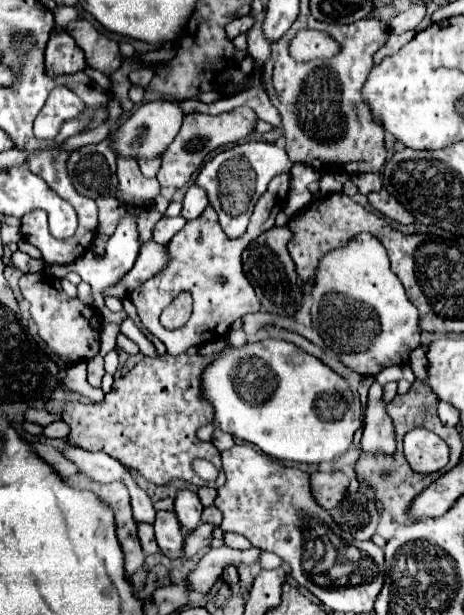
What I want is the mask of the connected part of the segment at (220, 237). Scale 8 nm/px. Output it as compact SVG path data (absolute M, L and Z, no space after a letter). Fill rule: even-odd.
M285 172L273 178L269 190L259 198L251 214L247 232L235 240L225 236L223 228L219 226L217 212L209 204L199 218L189 220L185 228L167 244L173 262L165 270L161 270L159 274L143 282L137 290L129 292L129 300L137 308L137 316L141 324L167 346L169 354L181 354L191 346L217 342L229 334L231 324L237 318L241 318L247 312L259 312L261 304L253 292L253 286L249 284L249 280L241 270L241 252L249 246L251 240L255 240L275 224L275 216L285 206L287 192L289 192L289 174ZM183 290L189 290L193 296L193 314L183 328L167 330L161 326L159 314Z

